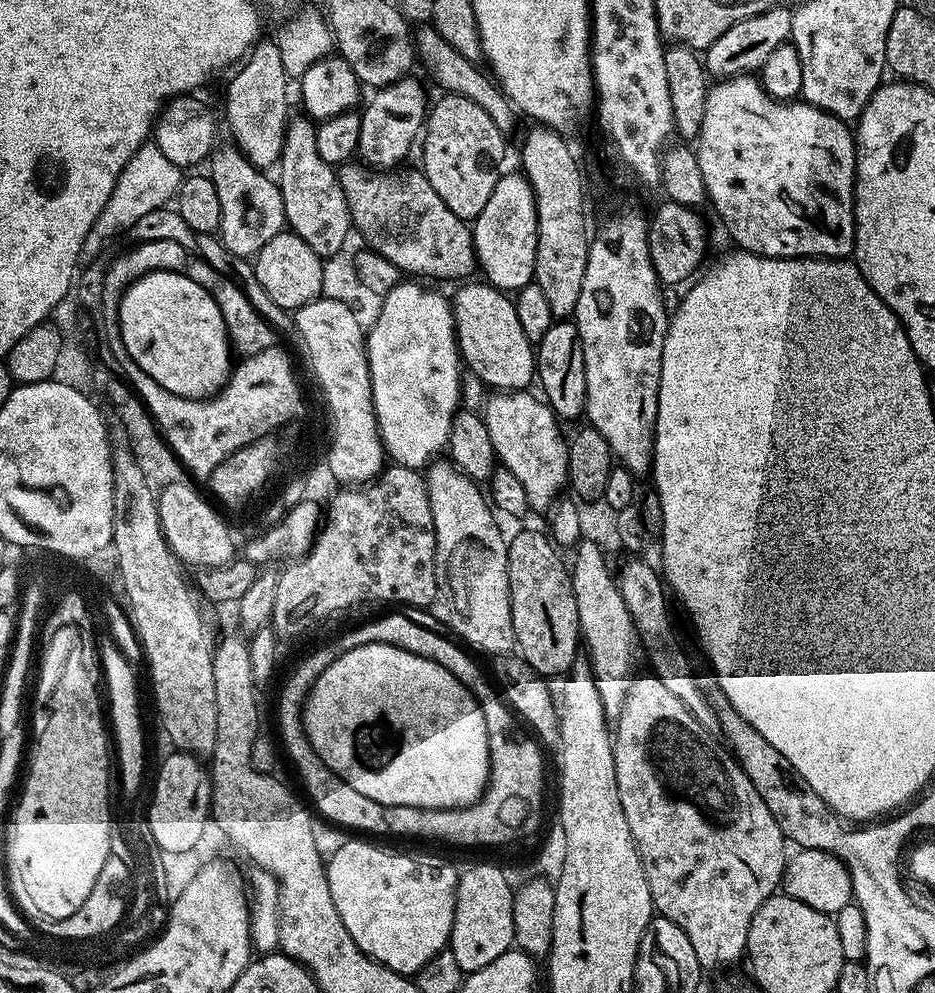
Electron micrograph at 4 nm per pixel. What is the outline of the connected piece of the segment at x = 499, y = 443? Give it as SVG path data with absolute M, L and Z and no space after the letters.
M496 390L491 393L492 397L489 398L488 401L484 404L484 412L482 411L482 419L484 421L484 425L486 426L486 430L490 430L490 442L494 446L494 450L496 451L496 459L499 461L503 467L506 467L510 470L510 474L514 474L514 478L518 478L518 482L522 482L523 489L526 490L526 502L528 503L529 509L533 513L542 512L542 514L547 513L549 509L552 508L553 504L556 503L557 500L561 499L562 490L565 491L566 485L569 483L568 479L568 446L569 441L566 439L566 436L563 436L560 433L561 425L558 423L558 417L555 412L552 411L551 408L548 407L547 403L539 395L531 396L531 391L521 390L518 392L510 392L507 390Z

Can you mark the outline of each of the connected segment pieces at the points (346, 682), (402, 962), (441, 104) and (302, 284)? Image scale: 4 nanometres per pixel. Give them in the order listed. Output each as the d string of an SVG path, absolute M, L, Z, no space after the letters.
M363 644L337 656L334 662L330 662L320 671L316 681L309 687L302 709L302 723L304 733L308 735L310 746L314 746L318 758L322 758L322 762L326 762L326 766L330 770L334 770L334 774L338 774L338 778L342 778L342 782L354 786L354 790L358 790L358 794L366 794L366 798L374 798L374 802L378 802L383 808L390 806L468 808L480 799L480 795L488 787L488 771L492 755L488 750L486 718L482 714L480 703L473 698L472 691L467 686L458 682L458 678L454 678L454 674L450 674L450 670L442 670L442 666L438 666L438 662L430 662L430 658L418 658L418 654L410 654L398 646Z
M364 838L352 839L356 840L346 841L326 860L334 906L338 906L338 914L346 930L350 930L350 938L354 938L354 942L371 960L377 960L399 976L415 977L422 966L430 962L430 958L449 947L456 909L458 868L443 864L440 860L415 860L404 852L391 852L388 848L367 844Z
M444 94L441 97L437 104L435 101L431 105L422 129L422 144L424 140L422 171L430 186L434 186L434 194L438 194L438 198L442 198L442 202L446 202L450 210L454 210L456 217L462 221L471 222L478 214L482 214L482 206L486 206L490 194L494 194L494 186L500 180L502 175L500 163L504 160L506 136L498 130L498 126L494 126L494 121L482 111L482 106L470 102L470 98L451 94Z
M290 230L270 238L270 242L266 242L266 246L262 246L260 253L255 256L254 264L256 264L256 280L260 283L261 290L268 295L270 303L277 304L280 308L295 310L306 306L312 300L321 299L324 260L318 254L314 254L314 250L310 250L310 246L306 246L306 242L302 242L302 238L298 238Z

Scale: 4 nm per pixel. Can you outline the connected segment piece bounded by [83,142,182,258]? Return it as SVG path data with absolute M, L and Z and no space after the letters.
M154 142L143 144L130 158L130 162L126 162L126 166L122 170L122 174L118 178L118 182L106 202L106 206L98 214L94 226L90 226L90 234L86 234L83 255L88 258L99 257L102 252L100 247L102 247L107 240L114 239L119 232L122 232L122 234L127 233L129 229L135 228L141 222L147 221L144 219L146 219L151 212L158 211L168 199L169 203L169 201L179 193L181 179L182 170L178 166L174 166L174 162L170 162L170 158L166 158L166 154L162 154L162 150L157 144Z

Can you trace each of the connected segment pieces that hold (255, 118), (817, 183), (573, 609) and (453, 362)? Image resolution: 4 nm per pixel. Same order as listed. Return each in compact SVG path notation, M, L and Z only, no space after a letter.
M264 38L257 43L255 49L248 53L239 65L236 77L228 84L228 93L224 96L224 116L228 119L228 132L232 135L231 143L239 148L241 154L261 170L268 170L279 161L284 145L284 132L288 128L288 85L290 79L282 66L282 56L275 39Z
M755 75L732 76L709 87L706 114L702 118L702 130L695 141L694 151L698 158L698 170L702 170L702 182L708 191L707 203L712 203L713 210L728 227L737 249L759 256L785 258L848 258L853 255L856 246L856 141L853 129L845 121L818 110L812 104L785 102L768 96Z
M520 532L508 540L508 577L510 578L510 610L514 622L514 638L519 655L539 676L563 677L572 671L582 644L582 622L578 618L576 589L569 569L560 561L556 544L543 532Z
M396 284L389 292L383 293L384 305L372 328L366 332L366 347L368 350L368 369L370 370L370 382L372 383L372 401L376 411L376 429L380 432L380 441L384 444L384 451L387 459L392 464L400 464L404 468L414 468L417 470L427 469L433 460L441 455L440 451L448 448L450 438L450 426L456 417L460 404L460 368L462 372L462 361L460 358L460 348L456 345L456 323L452 317L452 305L449 297L443 296L440 292L435 292L432 288L423 288L420 284Z

